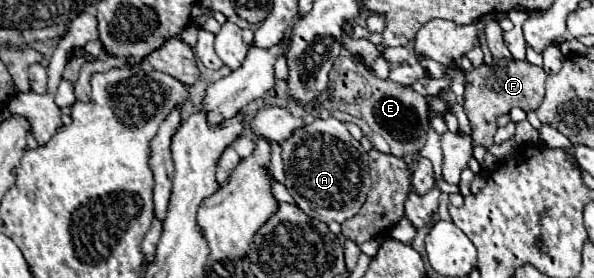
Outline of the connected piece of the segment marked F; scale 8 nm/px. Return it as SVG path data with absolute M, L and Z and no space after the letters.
M492 59L490 65L474 67L472 71L464 73L466 79L466 91L464 91L464 113L470 119L472 127L472 141L474 145L490 147L494 143L494 133L498 129L496 117L510 113L512 107L520 107L524 111L538 109L544 99L544 81L546 73L542 67L536 67L532 63L518 61L518 59Z

